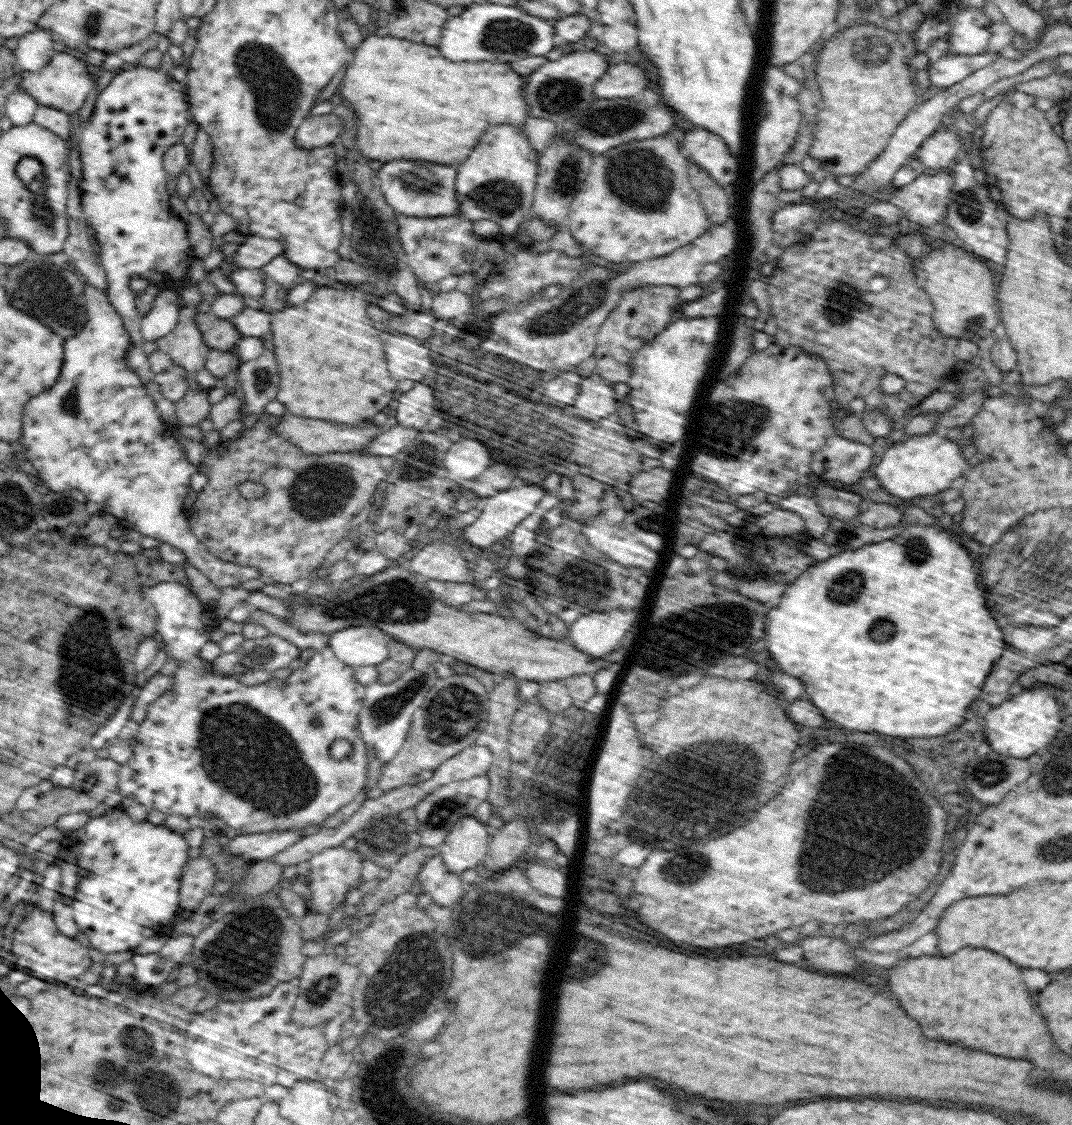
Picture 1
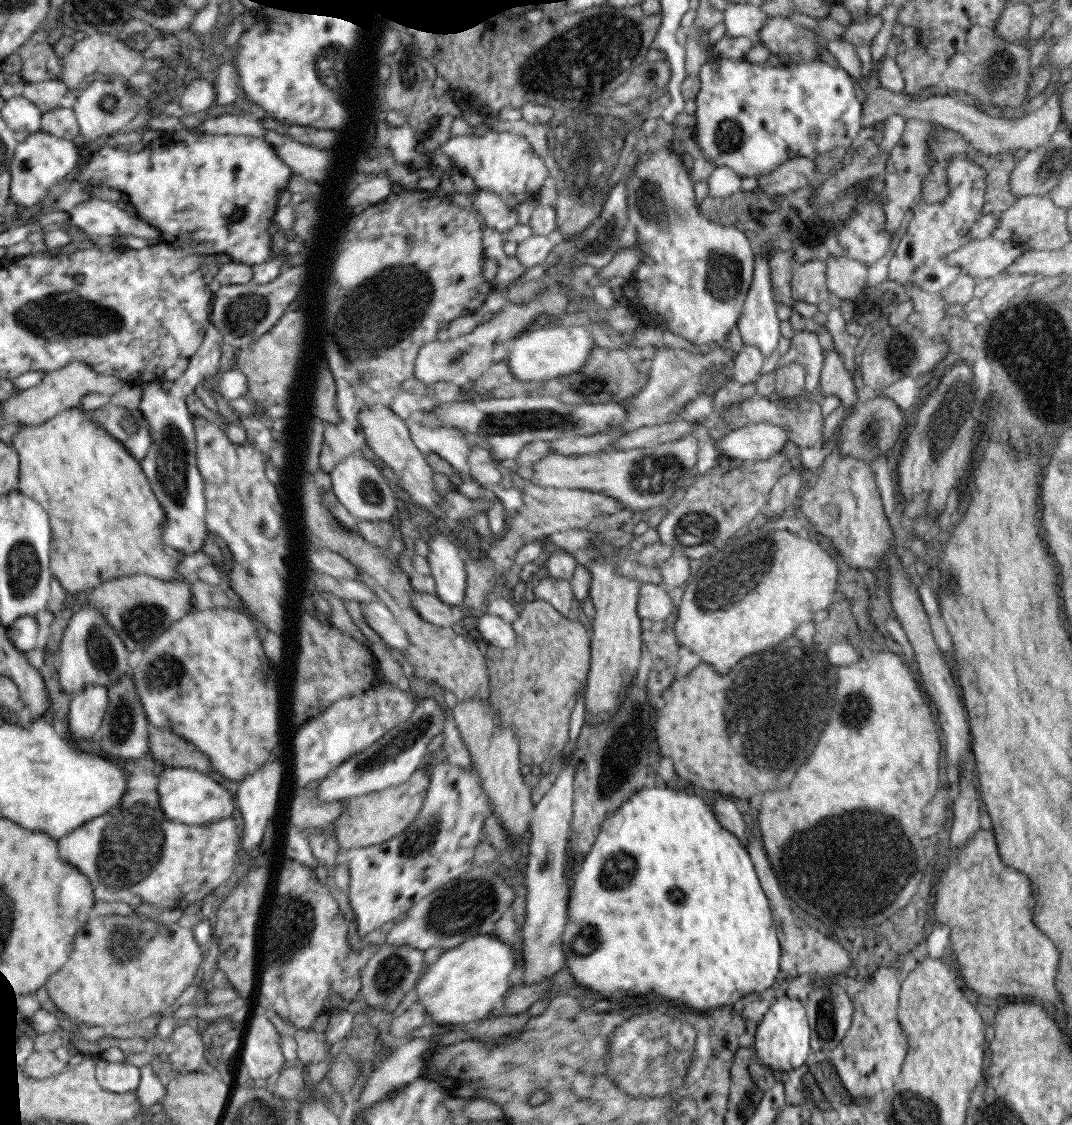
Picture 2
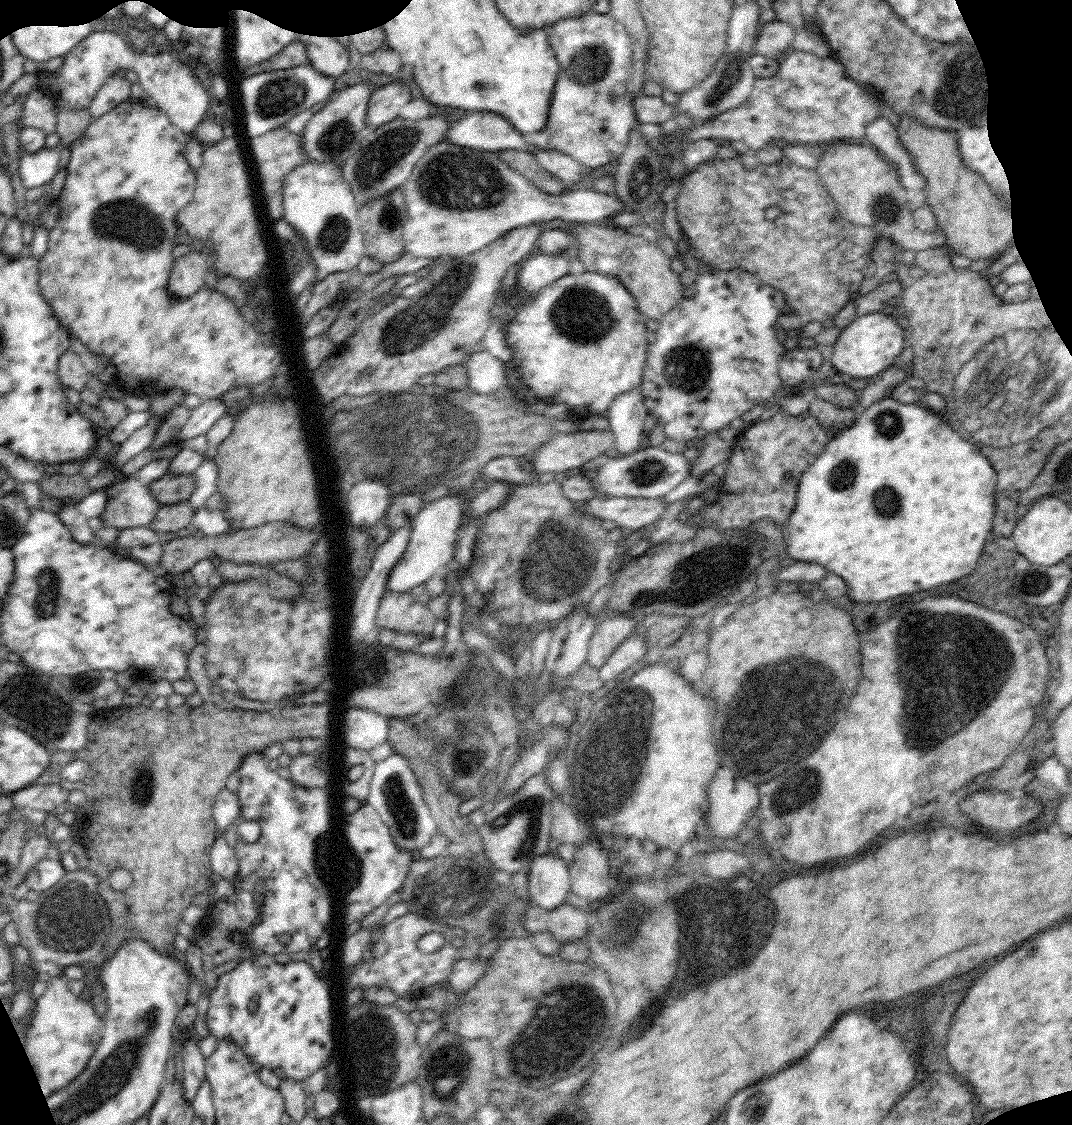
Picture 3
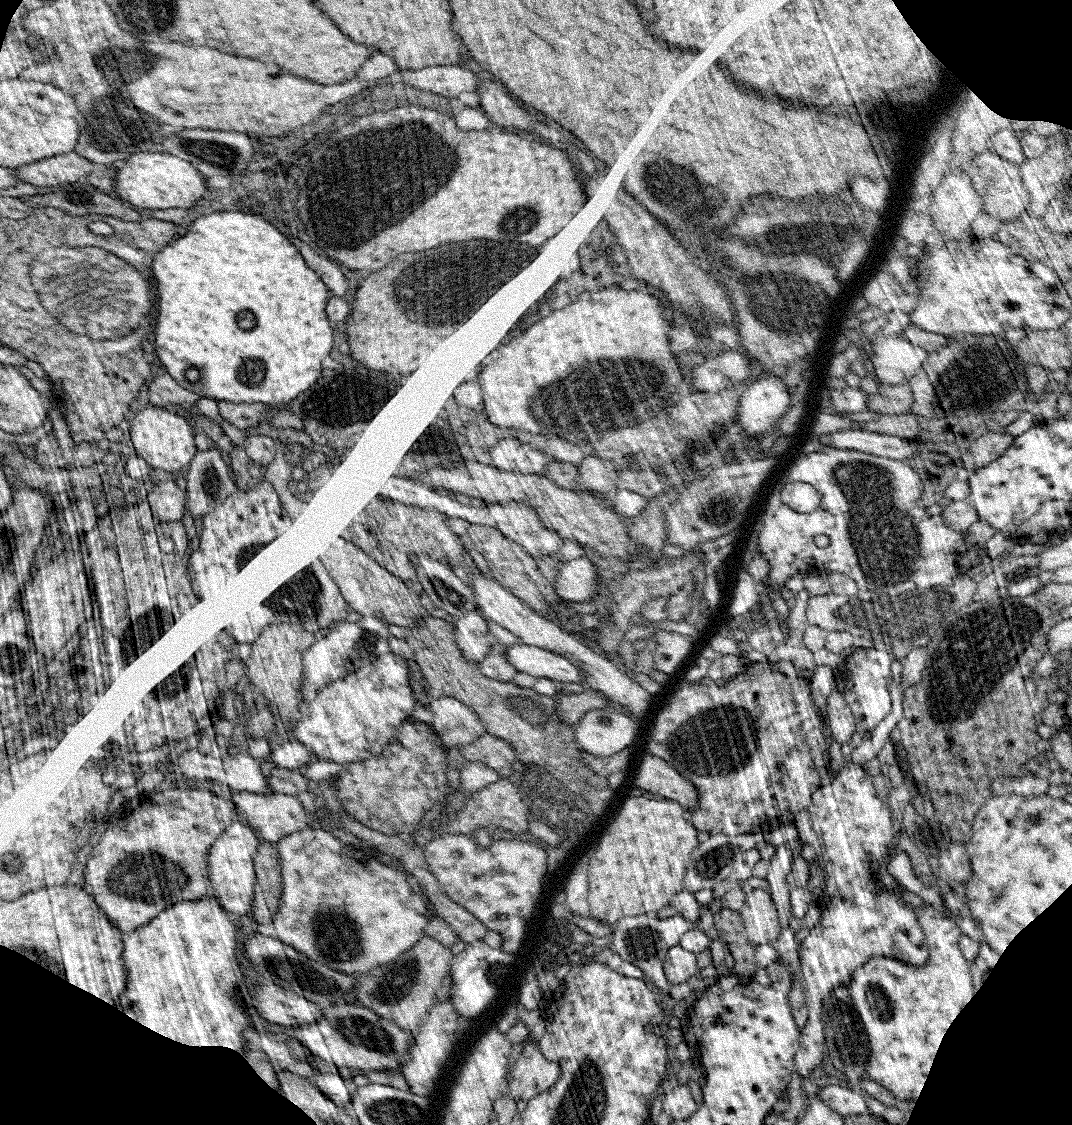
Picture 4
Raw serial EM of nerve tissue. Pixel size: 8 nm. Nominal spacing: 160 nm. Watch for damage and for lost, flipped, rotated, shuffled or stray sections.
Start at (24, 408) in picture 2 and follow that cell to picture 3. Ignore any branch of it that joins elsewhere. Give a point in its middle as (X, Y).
(186, 276)

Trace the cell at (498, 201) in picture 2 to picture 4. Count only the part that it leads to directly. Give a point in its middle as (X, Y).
(842, 721)

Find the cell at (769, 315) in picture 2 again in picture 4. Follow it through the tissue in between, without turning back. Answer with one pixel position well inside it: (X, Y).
(889, 446)

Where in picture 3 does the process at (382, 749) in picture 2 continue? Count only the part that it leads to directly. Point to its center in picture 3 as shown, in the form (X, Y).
(625, 416)

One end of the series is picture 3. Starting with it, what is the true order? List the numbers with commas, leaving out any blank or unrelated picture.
3, 1, 4, 2

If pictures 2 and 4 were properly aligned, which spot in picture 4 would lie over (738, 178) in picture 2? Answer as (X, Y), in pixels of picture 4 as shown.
(955, 489)

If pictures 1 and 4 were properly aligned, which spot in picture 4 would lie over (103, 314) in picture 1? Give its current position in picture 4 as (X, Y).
(806, 996)

